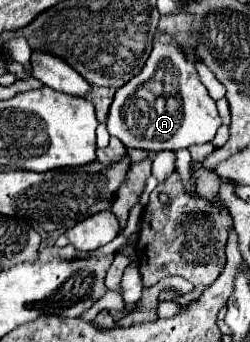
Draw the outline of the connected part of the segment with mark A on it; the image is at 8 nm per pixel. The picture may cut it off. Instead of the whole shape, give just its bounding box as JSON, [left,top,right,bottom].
[107,32,221,150]

